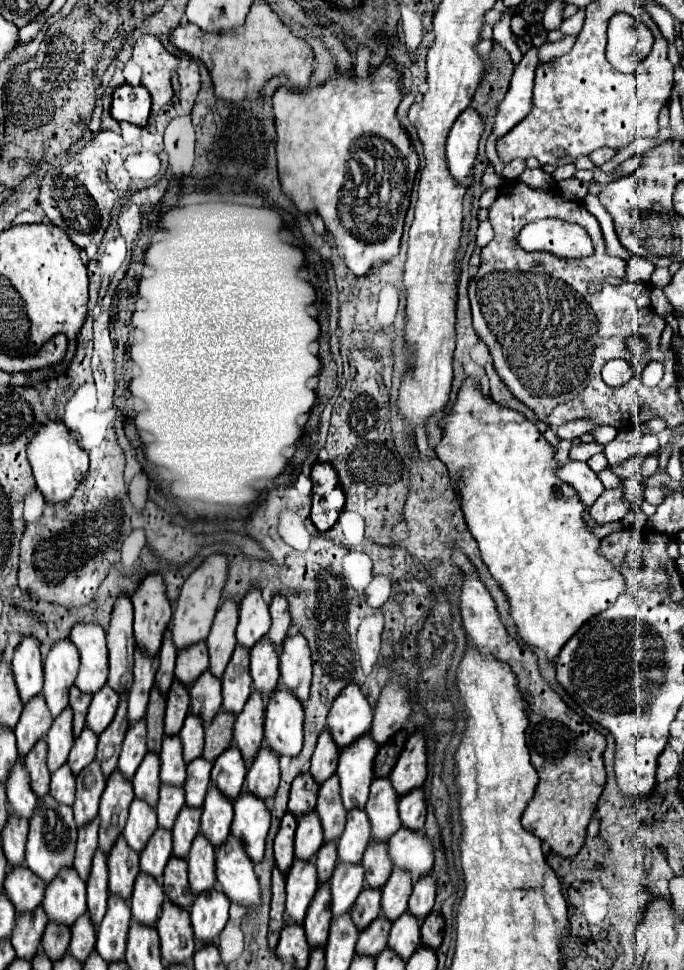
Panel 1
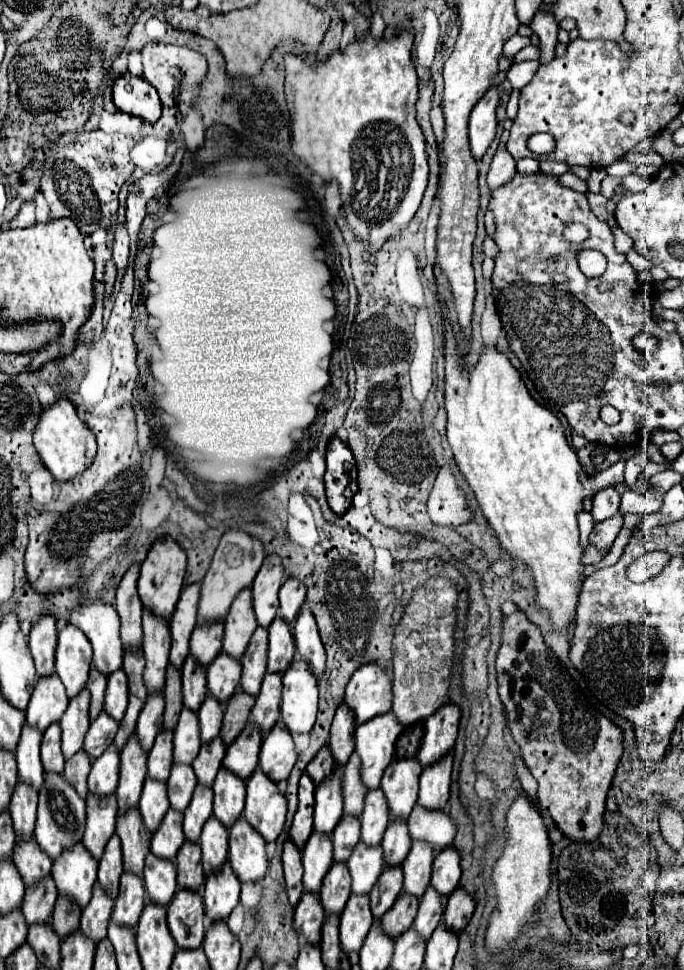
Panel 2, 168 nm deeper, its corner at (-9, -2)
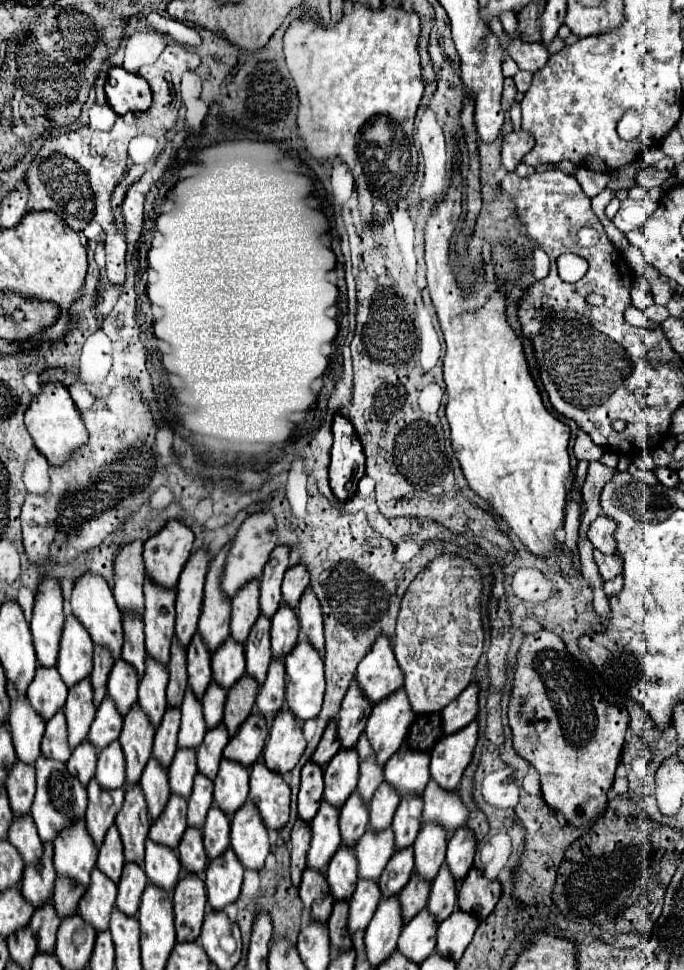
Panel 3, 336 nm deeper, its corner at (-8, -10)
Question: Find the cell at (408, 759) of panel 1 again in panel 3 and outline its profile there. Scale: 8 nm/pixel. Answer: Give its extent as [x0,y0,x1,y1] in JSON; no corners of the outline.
[442,683,478,735]

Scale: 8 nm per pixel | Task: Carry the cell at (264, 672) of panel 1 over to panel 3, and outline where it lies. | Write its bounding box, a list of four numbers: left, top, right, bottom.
[272,603,298,659]

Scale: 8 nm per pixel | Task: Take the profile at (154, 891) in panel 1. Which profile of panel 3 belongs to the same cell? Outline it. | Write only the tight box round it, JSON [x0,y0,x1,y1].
[146,843,182,891]

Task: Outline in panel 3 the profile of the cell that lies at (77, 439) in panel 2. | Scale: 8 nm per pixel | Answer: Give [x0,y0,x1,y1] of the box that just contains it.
[26,381,88,465]

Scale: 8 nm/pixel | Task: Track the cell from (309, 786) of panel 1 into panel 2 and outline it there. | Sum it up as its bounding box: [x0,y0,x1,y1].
[307,747,335,785]

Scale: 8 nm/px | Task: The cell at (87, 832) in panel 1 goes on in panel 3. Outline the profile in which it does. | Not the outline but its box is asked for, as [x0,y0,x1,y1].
[86,777,124,847]

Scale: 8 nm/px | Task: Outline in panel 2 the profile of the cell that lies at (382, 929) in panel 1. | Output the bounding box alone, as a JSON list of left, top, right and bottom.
[379,895,419,939]

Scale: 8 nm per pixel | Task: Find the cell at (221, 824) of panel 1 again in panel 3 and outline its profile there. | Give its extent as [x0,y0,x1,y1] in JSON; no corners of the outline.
[214,759,248,815]

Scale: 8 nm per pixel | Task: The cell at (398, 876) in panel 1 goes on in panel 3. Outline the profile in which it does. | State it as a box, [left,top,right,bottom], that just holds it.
[414,827,448,879]

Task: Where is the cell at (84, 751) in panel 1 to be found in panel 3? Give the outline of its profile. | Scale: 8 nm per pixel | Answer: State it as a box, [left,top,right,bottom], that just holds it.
[88,695,124,749]

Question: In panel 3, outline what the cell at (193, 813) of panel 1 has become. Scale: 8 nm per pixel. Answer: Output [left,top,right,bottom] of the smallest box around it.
[188,773,214,827]

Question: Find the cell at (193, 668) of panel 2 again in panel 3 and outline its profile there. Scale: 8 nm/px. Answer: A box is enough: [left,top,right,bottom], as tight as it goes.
[186,633,212,699]

